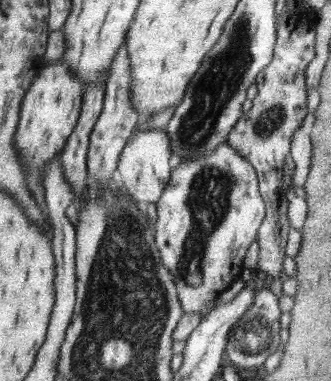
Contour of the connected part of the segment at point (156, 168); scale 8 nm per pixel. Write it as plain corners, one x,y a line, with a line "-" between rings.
141,130
134,132
121,153
117,177
121,189
137,204
155,204
167,188
173,170
173,159
169,150
169,136
165,130

